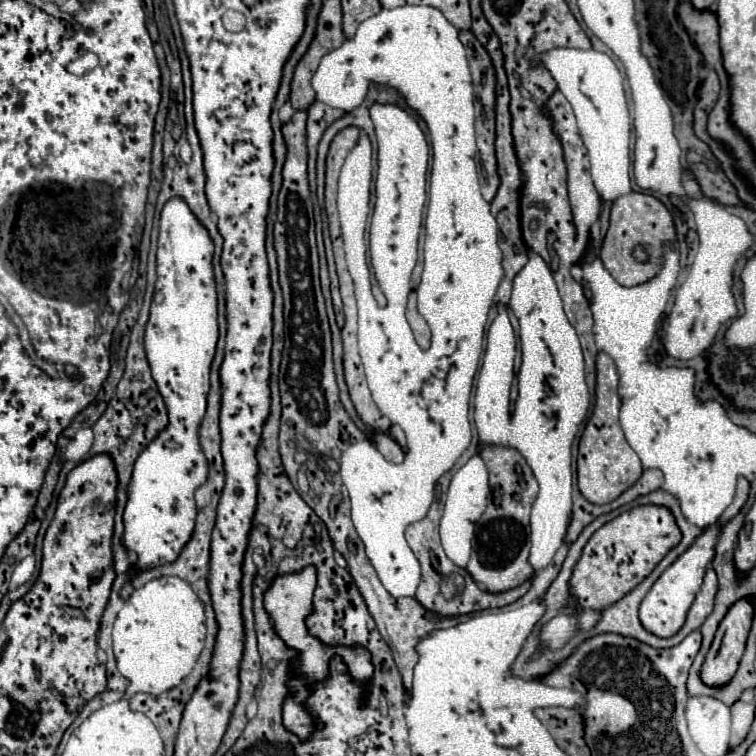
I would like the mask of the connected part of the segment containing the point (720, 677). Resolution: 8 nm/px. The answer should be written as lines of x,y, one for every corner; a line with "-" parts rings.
740,599
738,603
732,605
732,609
726,613
716,631
716,637
700,671
704,685
710,687
726,685
726,681
734,677
738,661
746,647
750,625
752,625
752,603
748,599

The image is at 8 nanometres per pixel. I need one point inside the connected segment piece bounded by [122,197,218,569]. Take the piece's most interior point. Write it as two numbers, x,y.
182,332

